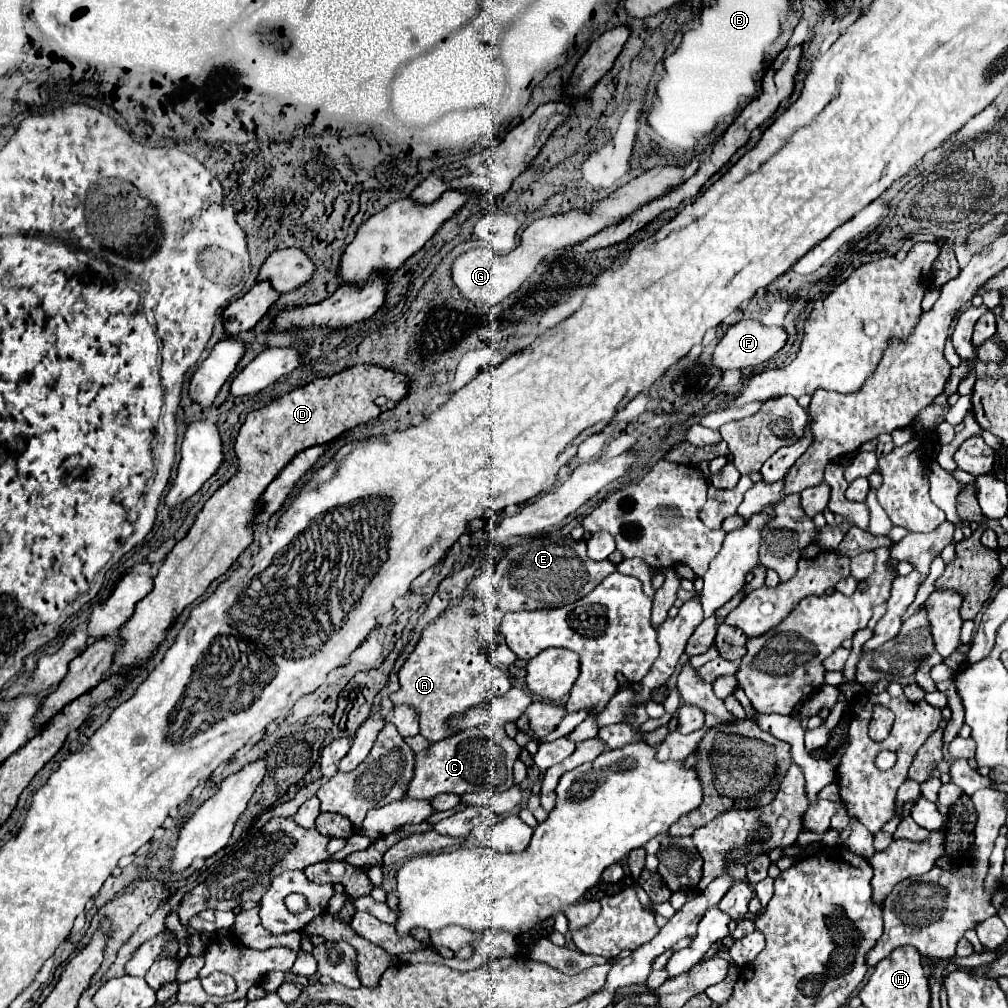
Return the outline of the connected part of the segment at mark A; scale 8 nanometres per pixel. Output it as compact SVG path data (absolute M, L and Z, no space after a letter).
M464 597L458 605L446 609L436 621L432 621L424 629L418 647L414 649L414 653L408 657L408 661L400 669L400 673L398 673L400 689L390 695L390 701L394 705L402 705L402 703L410 705L418 713L420 735L424 735L428 741L434 743L434 741L452 737L456 733L456 729L452 729L448 725L450 717L464 715L468 709L472 709L484 701L492 701L494 697L504 695L512 687L510 677L492 661L492 655L490 655L490 647L498 645L502 639L502 635L498 631L500 619L502 619L502 613L496 609L494 603L486 603L478 597Z

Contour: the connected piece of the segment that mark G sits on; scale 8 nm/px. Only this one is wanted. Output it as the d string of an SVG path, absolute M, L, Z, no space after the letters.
M698 157L694 161L680 161L678 165L654 167L650 171L642 173L640 177L632 179L628 185L620 187L608 199L602 199L600 203L592 205L590 211L574 209L574 211L568 211L568 213L562 213L562 215L536 219L534 223L530 223L524 229L520 245L514 251L510 251L508 255L496 255L490 249L472 249L472 251L460 255L454 261L454 265L452 265L452 281L454 281L454 285L460 291L460 295L466 301L484 303L488 307L494 307L504 297L514 293L534 273L536 265L548 253L572 247L576 243L588 239L590 235L596 235L600 229L604 229L604 225L614 225L614 221L622 221L624 217L628 217L628 213L632 213L632 209L636 209L644 201L654 201L656 197L664 195L668 189L676 187L680 181L686 181L688 177L692 177L692 173L700 165L700 161L702 161L702 157Z

